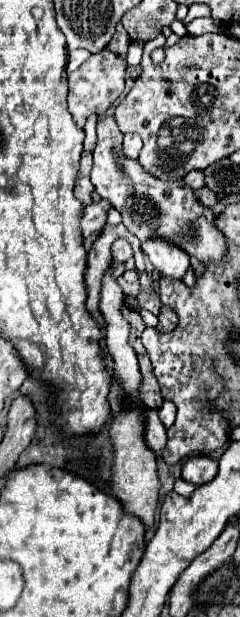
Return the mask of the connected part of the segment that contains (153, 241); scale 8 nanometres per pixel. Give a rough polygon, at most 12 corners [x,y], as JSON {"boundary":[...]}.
{"boundary":[[150,237],[140,247],[164,277],[182,279],[190,257],[172,241]]}

